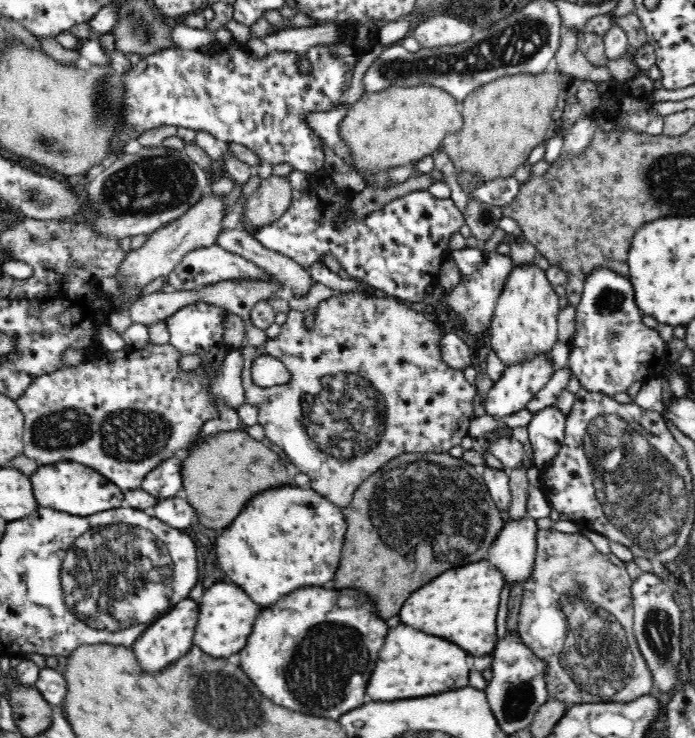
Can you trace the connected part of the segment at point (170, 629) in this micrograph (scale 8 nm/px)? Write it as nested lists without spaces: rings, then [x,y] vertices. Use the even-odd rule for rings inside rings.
[[[186,598],[180,604],[176,604],[172,610],[168,610],[143,627],[134,642],[134,652],[142,668],[146,668],[146,672],[158,672],[166,668],[168,664],[172,664],[174,660],[178,660],[180,656],[184,656],[192,648],[192,636],[196,630],[196,622],[198,622],[198,604],[192,598]]]

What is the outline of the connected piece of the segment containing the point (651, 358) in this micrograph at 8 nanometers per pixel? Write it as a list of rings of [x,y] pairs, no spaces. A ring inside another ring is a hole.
[[[594,268],[587,277],[582,299],[575,309],[576,330],[574,338],[570,340],[568,367],[588,392],[599,392],[610,397],[618,392],[626,392],[637,380],[648,380],[652,370],[656,370],[658,360],[666,360],[667,342],[660,337],[657,329],[644,325],[643,315],[636,307],[636,293],[627,277],[620,276],[609,268]]]

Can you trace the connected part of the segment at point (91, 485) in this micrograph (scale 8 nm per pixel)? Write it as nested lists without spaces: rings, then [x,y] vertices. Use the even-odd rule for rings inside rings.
[[[62,461],[62,464],[40,466],[30,476],[30,480],[34,486],[34,496],[40,502],[40,506],[70,512],[72,516],[92,516],[96,512],[122,506],[122,490],[110,480],[106,480],[102,474],[94,472],[92,468],[82,468],[82,464]]]

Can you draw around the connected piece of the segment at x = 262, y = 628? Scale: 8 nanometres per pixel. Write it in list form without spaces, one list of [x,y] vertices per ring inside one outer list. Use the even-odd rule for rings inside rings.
[[[302,588],[298,592],[292,592],[290,596],[284,596],[282,600],[278,600],[278,604],[262,610],[246,648],[240,652],[240,666],[262,692],[262,696],[272,700],[274,704],[308,716],[338,720],[342,714],[366,702],[366,686],[370,672],[374,672],[374,664],[378,660],[386,632],[388,626],[382,618],[376,616],[372,604],[366,604],[362,592]]]

